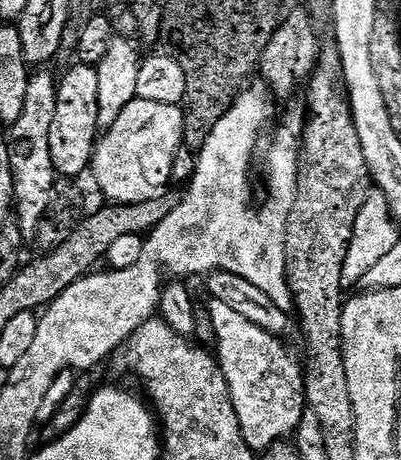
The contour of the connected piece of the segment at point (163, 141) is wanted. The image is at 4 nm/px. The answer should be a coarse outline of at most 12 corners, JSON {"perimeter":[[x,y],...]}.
{"perimeter":[[133,99],[98,138],[110,204],[170,186],[184,110]]}

